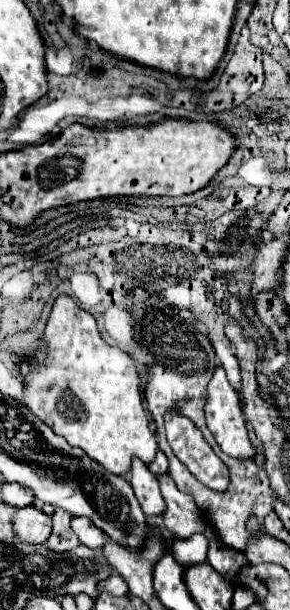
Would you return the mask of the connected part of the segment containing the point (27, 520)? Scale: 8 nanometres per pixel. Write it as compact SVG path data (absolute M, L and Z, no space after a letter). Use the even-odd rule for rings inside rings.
M26 506L16 512L16 536L28 544L44 544L52 534L52 520L36 506Z

